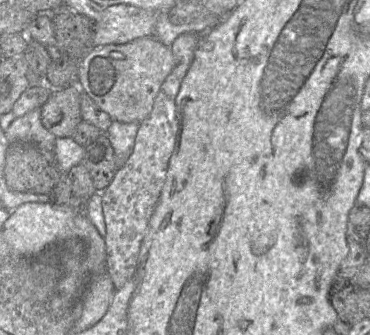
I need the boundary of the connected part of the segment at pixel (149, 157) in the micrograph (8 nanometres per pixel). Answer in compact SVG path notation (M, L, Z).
M185 33L172 42L170 48L175 60L174 68L161 85L151 113L139 124L132 153L116 171L111 184L103 191L96 191L102 192L107 267L116 290L133 277L137 268L141 244L158 203L175 148L178 133L176 97L194 59L199 39L200 35Z

